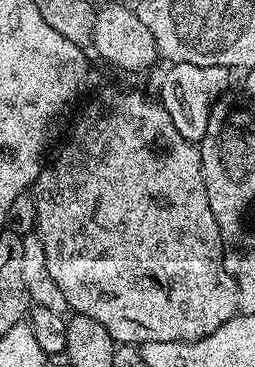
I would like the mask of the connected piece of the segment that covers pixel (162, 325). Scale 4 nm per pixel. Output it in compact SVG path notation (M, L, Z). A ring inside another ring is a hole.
M107 90L99 94L83 110L83 115L71 130L71 139L59 150L55 159L48 161L37 176L33 187L37 204L37 224L34 233L45 248L45 264L49 264L49 276L57 280L57 288L65 295L68 307L74 313L93 316L113 336L116 344L142 344L144 342L196 342L209 332L217 332L221 324L239 313L237 284L234 273L223 263L225 243L219 235L217 220L209 208L209 196L205 196L205 180L201 176L201 156L196 143L185 140L169 120L169 112L158 101L146 98L139 90Z

